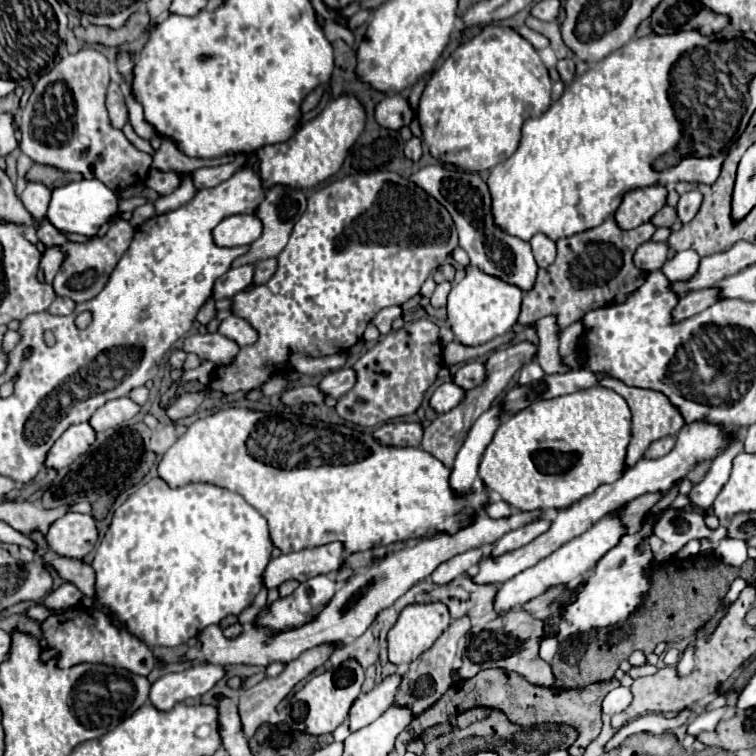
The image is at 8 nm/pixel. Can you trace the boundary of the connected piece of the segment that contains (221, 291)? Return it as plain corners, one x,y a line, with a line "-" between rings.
246,264
240,268
230,268
228,274
220,276
214,284
212,290
212,298
214,300
222,300
222,298
232,298
238,292
242,292
244,288
248,288
252,284
252,274
254,274
254,266

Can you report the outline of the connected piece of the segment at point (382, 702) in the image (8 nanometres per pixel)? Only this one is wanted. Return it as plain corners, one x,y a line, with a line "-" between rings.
400,674
384,678
372,692
360,694
350,708
350,730
372,724
392,702
400,686

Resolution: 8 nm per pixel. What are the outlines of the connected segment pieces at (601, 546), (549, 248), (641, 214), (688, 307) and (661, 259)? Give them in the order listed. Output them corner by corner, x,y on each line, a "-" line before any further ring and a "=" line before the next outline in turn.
618,506
616,510
606,514
602,520
598,520
598,524
588,528
584,534
572,538
570,542
560,546
556,552
546,556
546,560
540,560
534,568
528,568
526,572
520,572
518,576
514,576
506,584
502,584
502,588
498,590
498,594
494,598
494,610
498,614
500,612
510,612
510,610
514,610
518,606
524,606
528,600
544,594
548,588
558,586
558,584
570,584
572,580
576,580
576,578
584,576
586,572
594,570
598,560
608,550
618,546
620,538
628,534
628,528
622,524
622,510
624,510
624,506
=
536,234
532,240
530,240
530,246
532,246
532,252
534,252
534,258
538,262
540,268
546,268
554,262
556,258
556,244
544,236
544,234
=
656,184
656,186
646,186
646,188
636,188
630,190
620,208
616,210
616,224
622,230
638,228
640,224
646,224
652,220
652,216
666,204
666,188
=
700,288
700,290
692,290
686,296
680,298
678,306
674,308
674,320
684,320
690,318
702,310
706,310
708,306
716,304
720,300
720,290
718,288
=
646,242
642,244
636,254
634,254
634,264
638,264
638,268
642,270
658,270
664,266
666,258
668,258
668,244
666,242

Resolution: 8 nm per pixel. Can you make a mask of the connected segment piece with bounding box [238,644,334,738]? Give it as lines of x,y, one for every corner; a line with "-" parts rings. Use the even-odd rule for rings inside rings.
320,644
318,648
310,648
310,652
304,652
302,656
298,656
298,660
292,660
286,670
276,676
276,678
266,678
260,684
256,684
254,688
248,688
242,692
240,700
238,700
238,714
240,714
240,722
242,722
242,732
246,734
246,738
252,738
256,728
260,724
266,724
272,716
272,712
276,710
276,706
286,698
286,694
300,682
304,680
310,672
314,672
318,666
322,666
326,662
326,658
334,652
334,644

